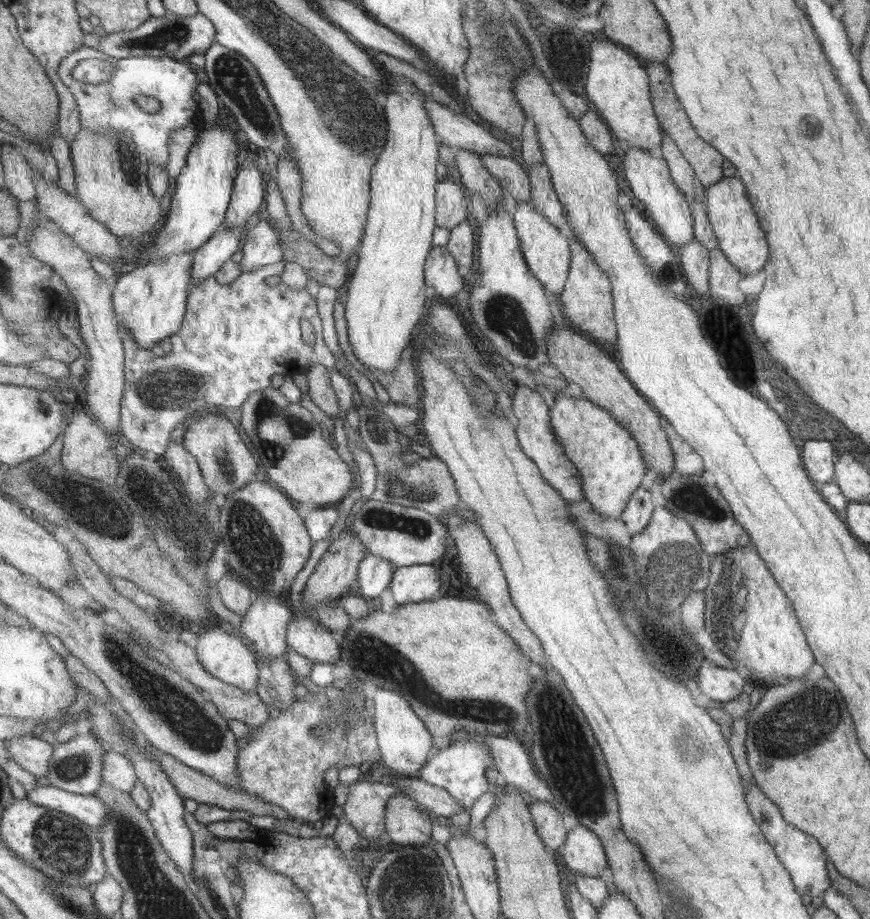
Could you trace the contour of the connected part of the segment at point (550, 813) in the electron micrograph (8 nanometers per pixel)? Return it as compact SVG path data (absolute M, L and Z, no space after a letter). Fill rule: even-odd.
M531 802L531 810L545 846L549 846L551 852L557 852L561 846L565 846L569 832L561 818L563 812L553 802Z

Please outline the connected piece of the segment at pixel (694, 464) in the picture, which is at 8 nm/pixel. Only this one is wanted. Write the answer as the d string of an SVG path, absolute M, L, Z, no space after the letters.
M667 418L661 424L669 434L673 452L677 454L677 470L675 472L681 476L701 476L701 472L705 470L705 458L691 444L685 442L685 438L675 430L675 426Z

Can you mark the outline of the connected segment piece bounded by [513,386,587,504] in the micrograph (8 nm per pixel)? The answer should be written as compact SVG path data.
M523 386L523 388L515 390L515 394L513 394L513 412L515 412L515 418L519 420L517 434L519 434L523 450L529 454L529 458L533 458L533 462L539 464L543 476L553 486L553 490L557 490L563 496L563 500L569 504L587 502L585 492L583 492L581 470L567 456L565 446L557 438L557 432L553 428L553 412L545 404L545 396L541 392L537 392L535 388Z

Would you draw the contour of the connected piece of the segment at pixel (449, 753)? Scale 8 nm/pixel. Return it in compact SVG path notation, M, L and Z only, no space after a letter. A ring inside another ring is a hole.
M471 736L471 742L453 742L453 746L447 746L445 750L441 750L437 756L433 756L421 774L421 780L445 788L447 792L451 792L451 796L455 800L459 800L463 806L467 806L461 814L455 814L449 820L451 828L461 828L467 830L471 824L471 806L475 802L479 802L483 798L485 792L491 790L491 786L487 784L487 770L493 770L493 754L489 752L489 746L485 746L485 736Z

